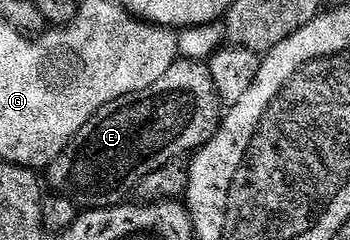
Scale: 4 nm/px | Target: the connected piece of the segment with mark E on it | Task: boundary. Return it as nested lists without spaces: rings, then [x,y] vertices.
[[[176,58],[173,66],[169,66],[153,86],[145,86],[145,90],[137,90],[137,94],[125,94],[125,98],[101,106],[101,110],[77,130],[69,146],[65,146],[55,161],[47,165],[46,183],[49,188],[51,183],[52,193],[68,196],[80,209],[109,208],[120,203],[130,188],[131,191],[138,189],[145,174],[153,174],[153,170],[161,170],[161,166],[178,161],[183,155],[186,157],[209,143],[220,123],[221,101],[213,86],[210,67],[202,60]]]

